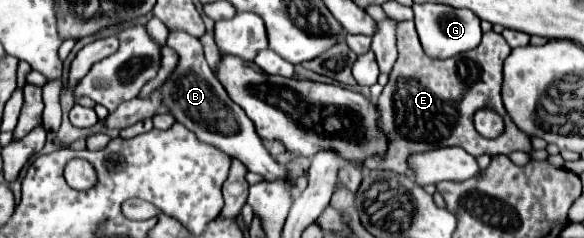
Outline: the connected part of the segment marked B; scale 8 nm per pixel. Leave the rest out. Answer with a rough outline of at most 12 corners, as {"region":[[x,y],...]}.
{"region":[[169,32],[179,62],[157,88],[175,122],[251,172],[277,180],[253,122],[203,46]]}

